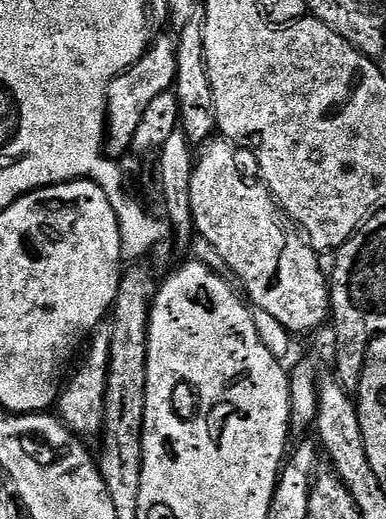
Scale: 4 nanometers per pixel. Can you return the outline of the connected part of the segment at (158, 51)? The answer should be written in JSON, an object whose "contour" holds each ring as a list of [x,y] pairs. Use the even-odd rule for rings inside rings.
{"contour":[[[162,35],[149,44],[148,50],[124,72],[117,75],[106,90],[106,129],[104,150],[107,156],[119,157],[134,146],[136,129],[140,129],[140,117],[144,109],[152,105],[152,97],[171,90],[176,77],[176,43],[173,38]]]}

